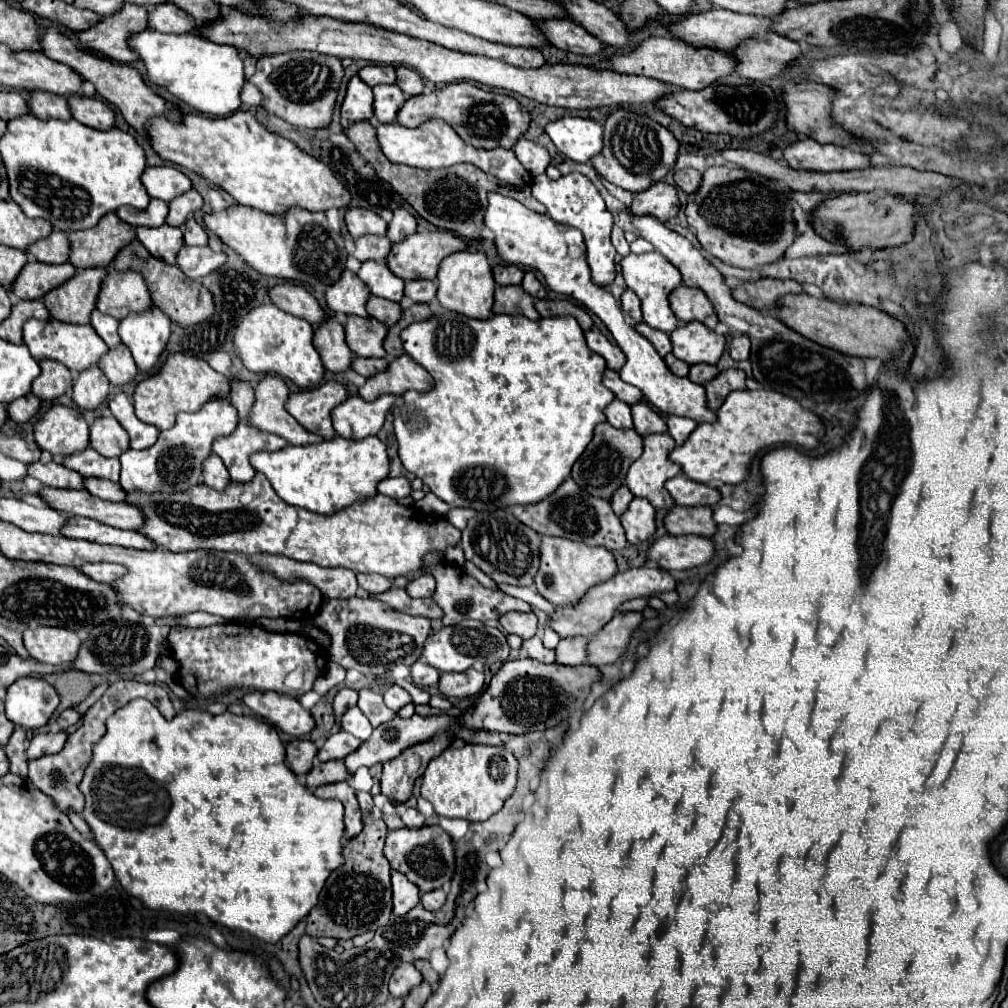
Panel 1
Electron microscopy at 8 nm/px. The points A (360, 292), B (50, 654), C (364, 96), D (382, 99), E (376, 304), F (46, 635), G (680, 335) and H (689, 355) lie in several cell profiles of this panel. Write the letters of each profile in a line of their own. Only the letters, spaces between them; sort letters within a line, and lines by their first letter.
A
B F
C
D
E
G H

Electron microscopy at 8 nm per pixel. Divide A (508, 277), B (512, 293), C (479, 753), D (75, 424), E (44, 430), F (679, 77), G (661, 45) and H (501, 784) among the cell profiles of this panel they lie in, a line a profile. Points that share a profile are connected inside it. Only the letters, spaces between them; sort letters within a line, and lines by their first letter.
A
B
C H
D E
F G

